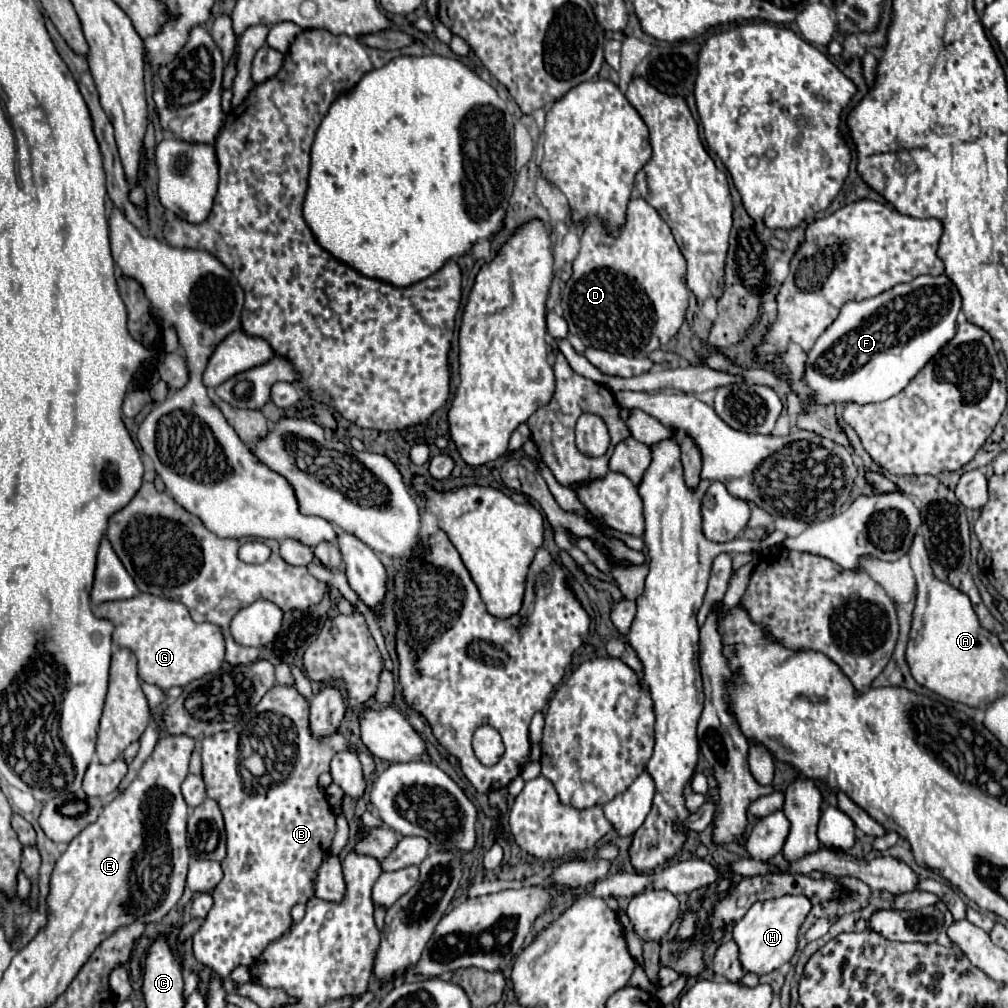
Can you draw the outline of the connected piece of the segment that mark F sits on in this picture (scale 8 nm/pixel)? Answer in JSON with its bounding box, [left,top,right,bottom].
[802,274,960,406]

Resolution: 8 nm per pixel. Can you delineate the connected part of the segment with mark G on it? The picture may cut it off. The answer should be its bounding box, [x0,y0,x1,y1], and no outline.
[94,594,224,690]

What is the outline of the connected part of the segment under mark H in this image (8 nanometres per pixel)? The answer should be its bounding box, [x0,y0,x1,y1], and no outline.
[732,894,812,976]

